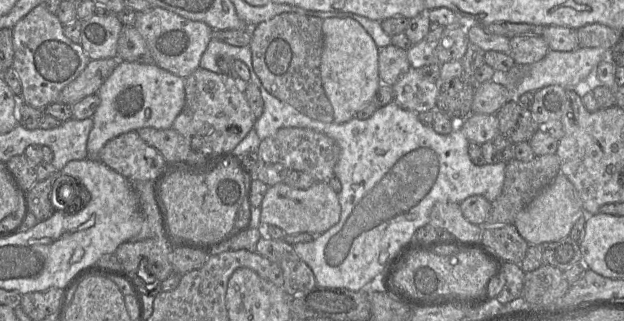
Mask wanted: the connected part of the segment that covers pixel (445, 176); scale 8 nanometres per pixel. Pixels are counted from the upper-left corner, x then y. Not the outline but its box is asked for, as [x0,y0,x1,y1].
[199,37,507,291]

